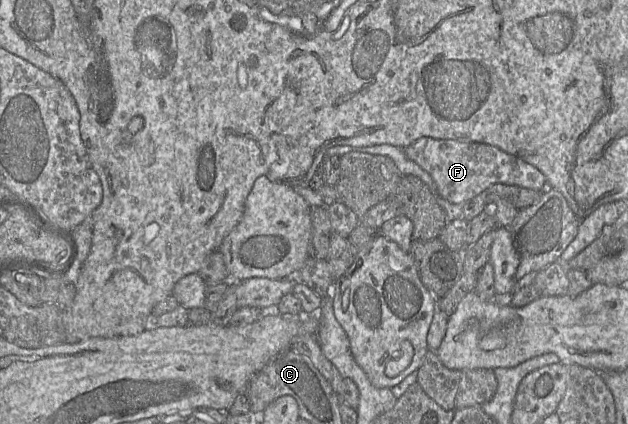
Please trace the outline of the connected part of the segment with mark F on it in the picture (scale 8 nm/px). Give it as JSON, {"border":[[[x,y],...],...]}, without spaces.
{"border":[[[422,137],[404,148],[404,150],[406,156],[410,160],[414,161],[431,175],[437,185],[440,195],[454,204],[464,204],[483,192],[488,193],[487,190],[498,183],[516,185],[537,191],[544,191],[547,188],[546,177],[538,168],[493,145],[477,142],[460,142],[452,139]]]}

